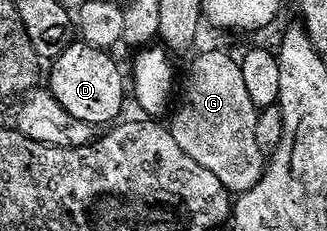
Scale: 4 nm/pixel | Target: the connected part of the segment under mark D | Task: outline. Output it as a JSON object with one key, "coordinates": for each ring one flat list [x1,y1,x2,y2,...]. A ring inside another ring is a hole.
{"coordinates":[[74,43,52,62,50,69,53,70,47,73,48,92,69,112,70,117,94,127,112,126,125,105,125,93,127,97,127,77,121,74,120,67,109,57,112,56,106,50]]}

